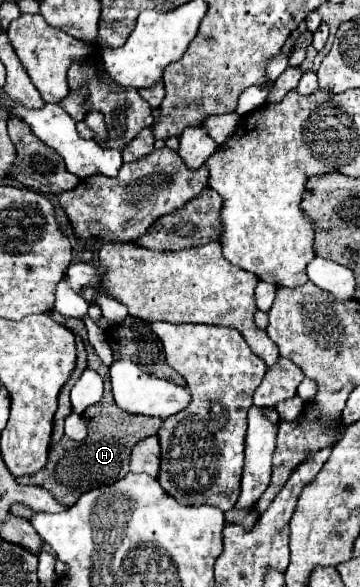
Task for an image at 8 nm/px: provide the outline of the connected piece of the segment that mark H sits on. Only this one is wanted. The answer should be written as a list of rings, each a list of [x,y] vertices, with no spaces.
[[[52,311],[50,317],[58,323],[62,323],[64,327],[68,327],[74,335],[84,339],[86,351],[88,351],[88,369],[96,371],[98,375],[102,375],[104,379],[104,397],[88,407],[94,411],[86,411],[82,415],[82,421],[88,427],[88,437],[82,441],[74,441],[70,437],[62,437],[60,443],[56,443],[50,449],[50,459],[46,463],[46,467],[40,473],[34,475],[26,475],[26,477],[18,477],[16,481],[22,485],[40,485],[44,489],[48,489],[60,503],[64,505],[74,505],[80,495],[84,495],[86,491],[92,491],[100,485],[112,485],[114,481],[122,479],[128,473],[128,457],[130,457],[130,449],[144,437],[156,435],[162,419],[160,417],[144,417],[144,415],[130,415],[126,411],[120,411],[116,403],[112,403],[112,391],[110,391],[110,377],[108,377],[108,367],[98,359],[98,355],[94,353],[94,349],[88,345],[86,341],[86,327],[82,319],[70,319],[70,317],[62,317],[60,313]]]

